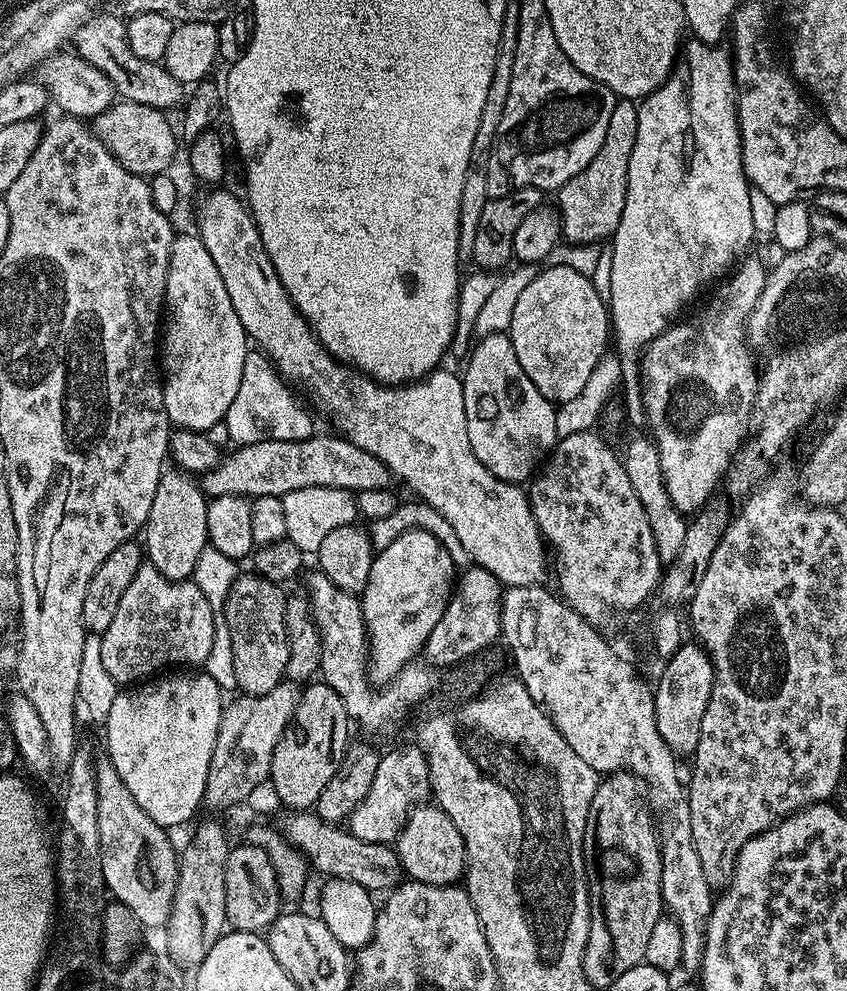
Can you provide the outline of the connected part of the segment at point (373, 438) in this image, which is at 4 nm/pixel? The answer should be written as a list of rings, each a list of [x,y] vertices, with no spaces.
[[[208,190],[204,197],[200,200],[200,229],[198,235],[202,246],[206,246],[206,251],[210,253],[210,258],[214,258],[214,266],[218,266],[218,274],[222,274],[222,283],[226,285],[226,294],[230,294],[230,303],[234,305],[234,314],[238,314],[238,322],[242,322],[244,333],[248,335],[249,341],[259,351],[263,352],[276,371],[280,373],[285,381],[291,382],[293,385],[301,384],[306,391],[312,395],[312,400],[324,412],[329,412],[332,415],[332,424],[337,433],[343,436],[344,439],[354,442],[354,446],[362,446],[362,450],[366,450],[370,454],[374,454],[374,458],[378,458],[384,465],[392,471],[393,477],[397,481],[400,480],[408,488],[413,488],[417,492],[415,494],[421,501],[428,503],[450,522],[459,541],[462,542],[463,548],[468,552],[469,561],[475,567],[485,568],[490,570],[490,574],[494,574],[494,578],[500,580],[501,585],[513,588],[514,586],[526,586],[527,584],[540,584],[544,576],[544,552],[546,556],[546,541],[540,534],[540,528],[536,524],[536,519],[532,513],[532,507],[528,501],[528,493],[519,483],[504,481],[502,478],[496,477],[490,472],[475,457],[474,450],[471,449],[469,435],[467,434],[466,422],[466,405],[463,397],[463,382],[459,375],[456,376],[452,372],[440,372],[441,370],[433,370],[427,376],[406,384],[382,384],[372,379],[364,372],[358,371],[357,368],[350,367],[349,364],[343,364],[341,360],[335,360],[332,355],[322,346],[320,339],[312,333],[312,328],[306,321],[301,312],[296,310],[294,302],[286,294],[286,290],[282,286],[282,282],[278,278],[278,274],[274,270],[274,266],[270,262],[270,258],[266,254],[266,246],[262,246],[262,238],[258,234],[258,226],[254,222],[251,212],[248,210],[247,203],[243,199],[240,200],[232,192],[220,192],[224,190]]]

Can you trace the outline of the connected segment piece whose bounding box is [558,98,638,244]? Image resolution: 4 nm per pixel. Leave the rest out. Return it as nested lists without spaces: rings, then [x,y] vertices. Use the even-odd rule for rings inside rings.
[[[617,99],[598,154],[594,154],[591,162],[558,190],[560,230],[567,243],[595,244],[607,241],[616,231],[618,222],[622,222],[628,189],[628,163],[630,154],[634,154],[634,138],[638,138],[638,107],[631,100]]]

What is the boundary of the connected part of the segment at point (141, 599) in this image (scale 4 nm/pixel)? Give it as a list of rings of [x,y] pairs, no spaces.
[[[141,564],[134,582],[126,586],[122,602],[118,602],[114,622],[100,636],[102,666],[120,686],[132,686],[151,677],[152,668],[159,664],[204,666],[218,627],[212,608],[213,601],[207,600],[191,579],[171,580],[154,565]]]

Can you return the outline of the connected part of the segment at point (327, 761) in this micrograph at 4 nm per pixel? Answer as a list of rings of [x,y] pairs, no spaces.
[[[312,682],[301,691],[292,721],[286,726],[278,746],[274,746],[274,758],[270,762],[270,779],[285,809],[308,810],[318,802],[318,794],[322,794],[326,782],[334,778],[348,750],[348,724],[346,706],[329,684]]]

